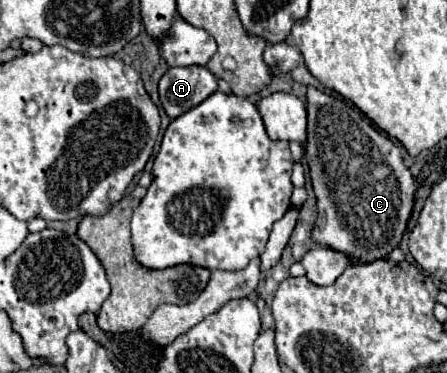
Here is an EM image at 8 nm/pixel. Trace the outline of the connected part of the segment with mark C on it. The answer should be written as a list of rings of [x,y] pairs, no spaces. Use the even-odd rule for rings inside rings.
[[[307,87],[307,113],[309,127],[305,159],[319,201],[319,217],[313,229],[313,239],[321,245],[329,245],[335,251],[349,253],[353,257],[353,263],[383,259],[393,247],[399,245],[409,213],[413,209],[415,181],[411,177],[411,171],[403,165],[399,147],[389,137],[379,133],[361,109],[357,109],[343,97],[333,97],[315,87]]]

